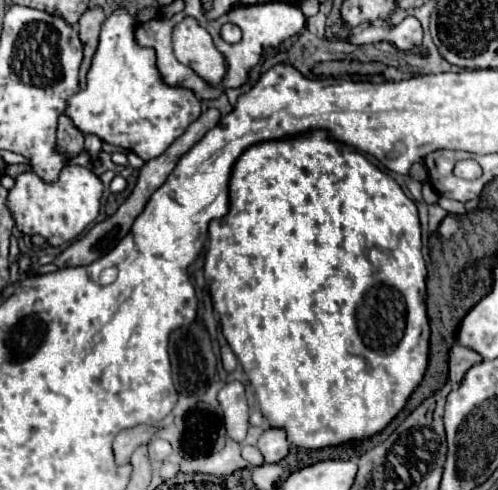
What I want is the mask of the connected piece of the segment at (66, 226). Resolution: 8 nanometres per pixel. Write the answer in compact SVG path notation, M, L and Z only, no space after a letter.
M65 165L61 169L59 181L53 185L43 183L35 173L23 173L15 179L15 187L9 191L9 207L13 211L15 223L23 233L29 235L41 235L49 241L49 245L63 245L71 239L75 239L89 223L95 221L101 207L101 195L103 195L103 183L99 177L79 165Z

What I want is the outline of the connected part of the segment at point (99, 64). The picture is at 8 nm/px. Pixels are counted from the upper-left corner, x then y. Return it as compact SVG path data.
M115 11L105 19L101 27L99 47L87 73L87 89L73 95L67 101L63 113L69 115L69 119L73 119L73 125L83 135L97 135L101 141L129 149L137 153L141 159L149 161L163 155L165 149L187 131L187 127L201 115L201 103L193 95L193 91L181 87L169 87L161 81L161 75L155 67L155 51L135 43L133 25L135 19L127 11Z

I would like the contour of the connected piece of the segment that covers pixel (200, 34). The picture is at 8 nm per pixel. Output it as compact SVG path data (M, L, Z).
M183 19L173 31L173 49L179 63L189 67L189 61L197 61L197 75L205 79L205 75L213 73L213 55L217 53L211 35L197 25L195 19Z

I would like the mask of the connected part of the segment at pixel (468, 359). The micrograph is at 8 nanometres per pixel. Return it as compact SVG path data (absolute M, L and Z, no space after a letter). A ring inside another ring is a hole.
M455 343L453 347L451 347L451 351L449 351L449 381L453 381L453 383L461 383L461 379L463 379L463 375L467 373L467 369L471 367L471 365L475 365L475 363L479 363L481 361L481 357L473 351L469 351L469 349L465 349L465 347L461 347L459 343Z

